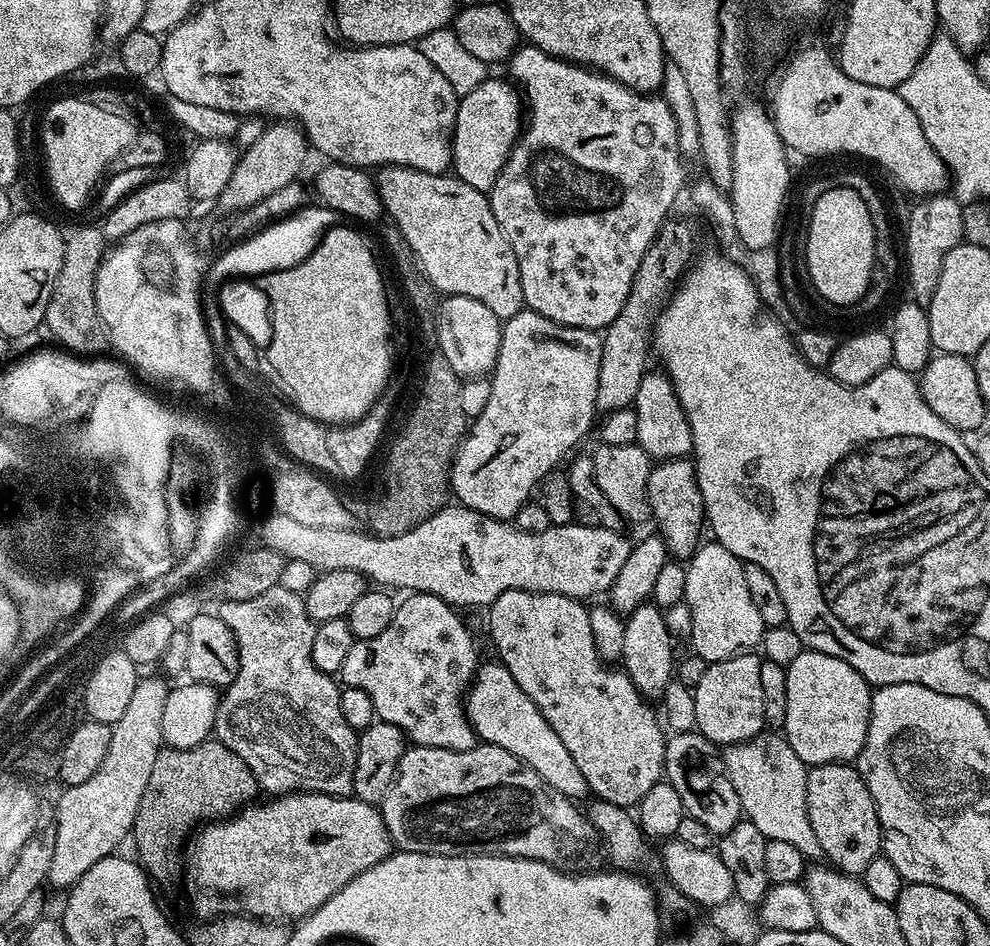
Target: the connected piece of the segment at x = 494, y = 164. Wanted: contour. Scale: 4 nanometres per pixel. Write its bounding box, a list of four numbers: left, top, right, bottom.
[450,80,522,194]

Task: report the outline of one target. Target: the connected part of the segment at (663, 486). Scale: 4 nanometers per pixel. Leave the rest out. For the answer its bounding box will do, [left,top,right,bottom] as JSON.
[648,456,706,561]

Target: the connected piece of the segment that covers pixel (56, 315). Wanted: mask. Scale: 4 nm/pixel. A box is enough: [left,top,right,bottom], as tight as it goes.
[44,227,110,354]

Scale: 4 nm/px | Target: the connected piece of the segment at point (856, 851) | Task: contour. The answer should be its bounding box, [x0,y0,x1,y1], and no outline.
[806,763,882,877]

